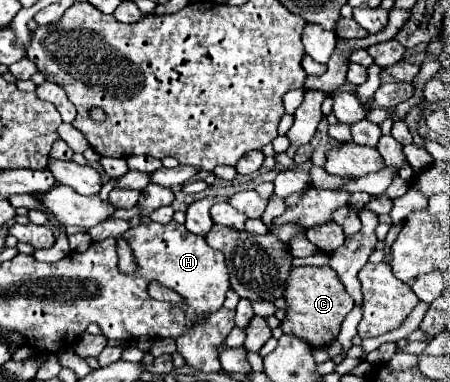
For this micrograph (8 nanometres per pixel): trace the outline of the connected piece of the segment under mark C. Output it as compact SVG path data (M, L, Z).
M295 266L287 280L285 298L289 310L287 318L281 322L283 332L295 334L297 338L313 346L331 344L339 336L341 322L353 310L353 298L347 294L345 286L331 266Z

